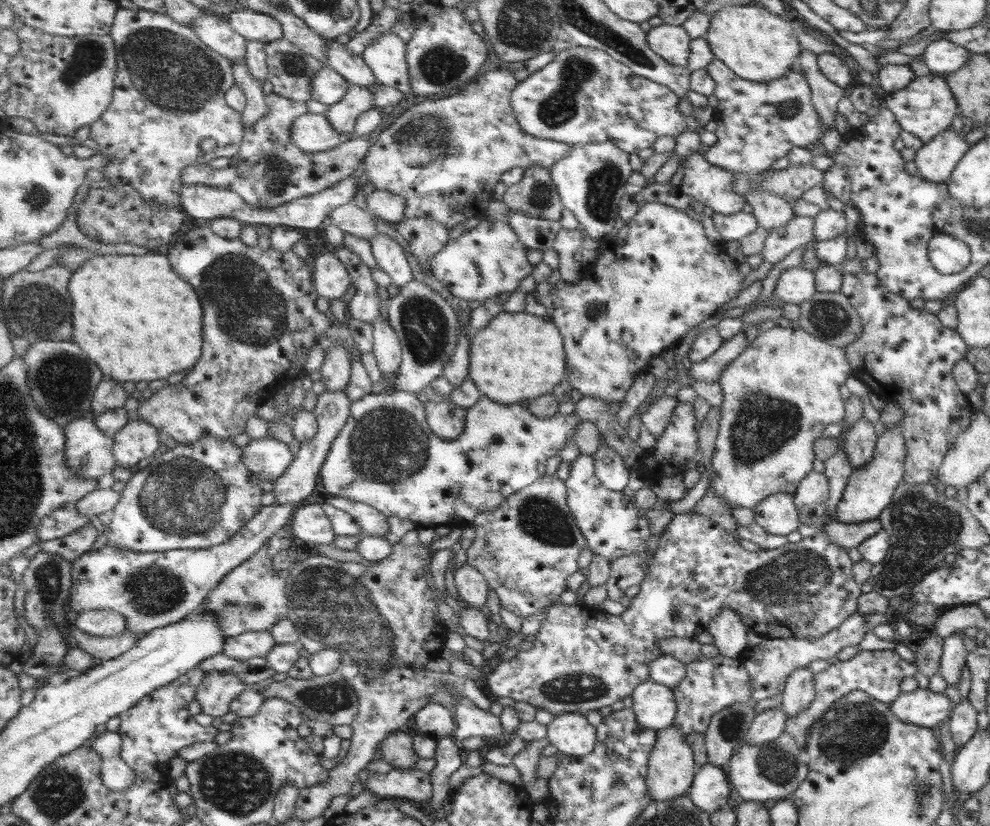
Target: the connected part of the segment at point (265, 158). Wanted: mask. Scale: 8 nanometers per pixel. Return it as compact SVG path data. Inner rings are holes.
M274 90L266 96L269 114L263 116L253 126L244 130L244 141L237 156L234 156L227 167L213 169L207 163L191 165L183 173L183 182L192 185L205 185L223 190L235 191L251 206L274 208L311 196L329 189L335 183L350 177L361 162L365 162L369 149L375 143L370 136L359 136L348 142L341 149L310 153L301 150L294 142L291 127L299 117L309 113L310 106L306 102L297 102L277 94ZM343 156L349 160L343 162Z

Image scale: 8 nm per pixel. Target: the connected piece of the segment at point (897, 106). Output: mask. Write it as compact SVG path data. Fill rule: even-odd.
M931 72L923 76L914 75L911 82L899 90L878 93L881 106L895 116L899 127L905 132L917 136L923 143L931 140L939 132L947 132L953 117L960 114L944 76Z

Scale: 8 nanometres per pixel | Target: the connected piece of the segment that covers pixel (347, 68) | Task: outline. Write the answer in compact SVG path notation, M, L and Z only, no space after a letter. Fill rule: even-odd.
M331 39L329 42L327 59L329 59L327 65L344 76L351 85L370 87L378 82L373 69L365 63L363 57L357 54L349 54L347 46L339 44L337 40Z

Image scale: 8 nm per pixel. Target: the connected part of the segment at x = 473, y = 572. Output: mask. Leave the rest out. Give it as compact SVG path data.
M467 562L463 563L453 574L454 584L462 604L485 613L490 589L485 575Z

